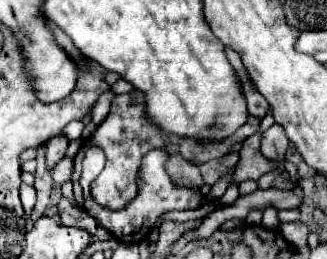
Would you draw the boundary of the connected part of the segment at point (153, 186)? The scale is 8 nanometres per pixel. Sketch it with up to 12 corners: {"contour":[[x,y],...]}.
{"contour":[[154,149],[142,159],[134,203],[112,211],[80,185],[84,209],[120,243],[140,243],[172,209],[198,209],[200,191],[172,185]]}

